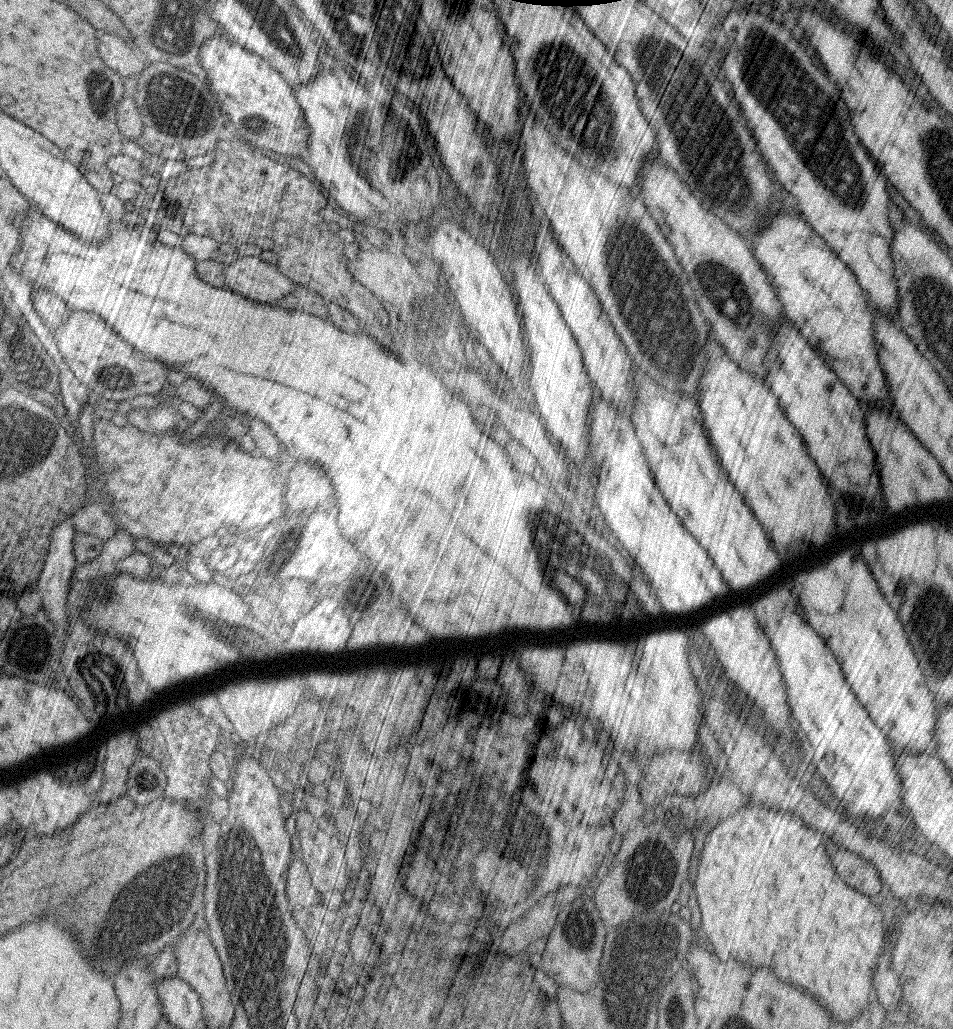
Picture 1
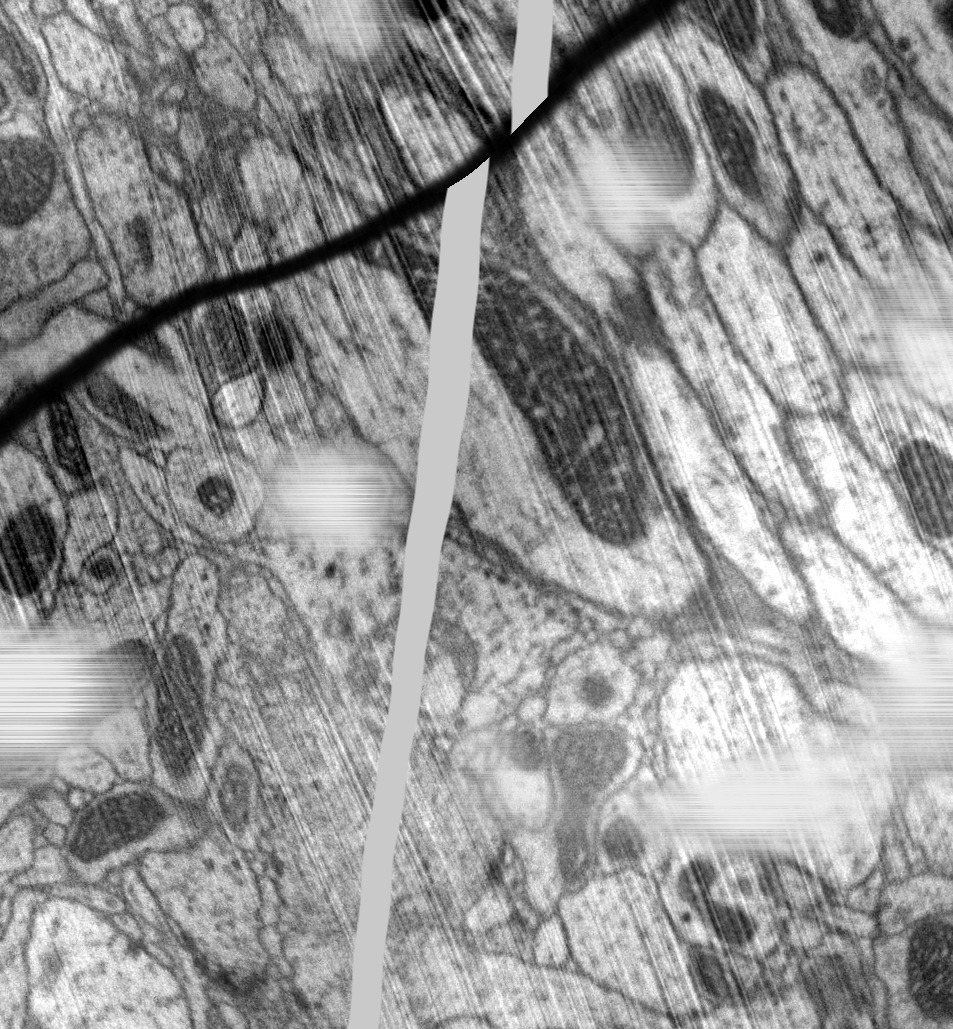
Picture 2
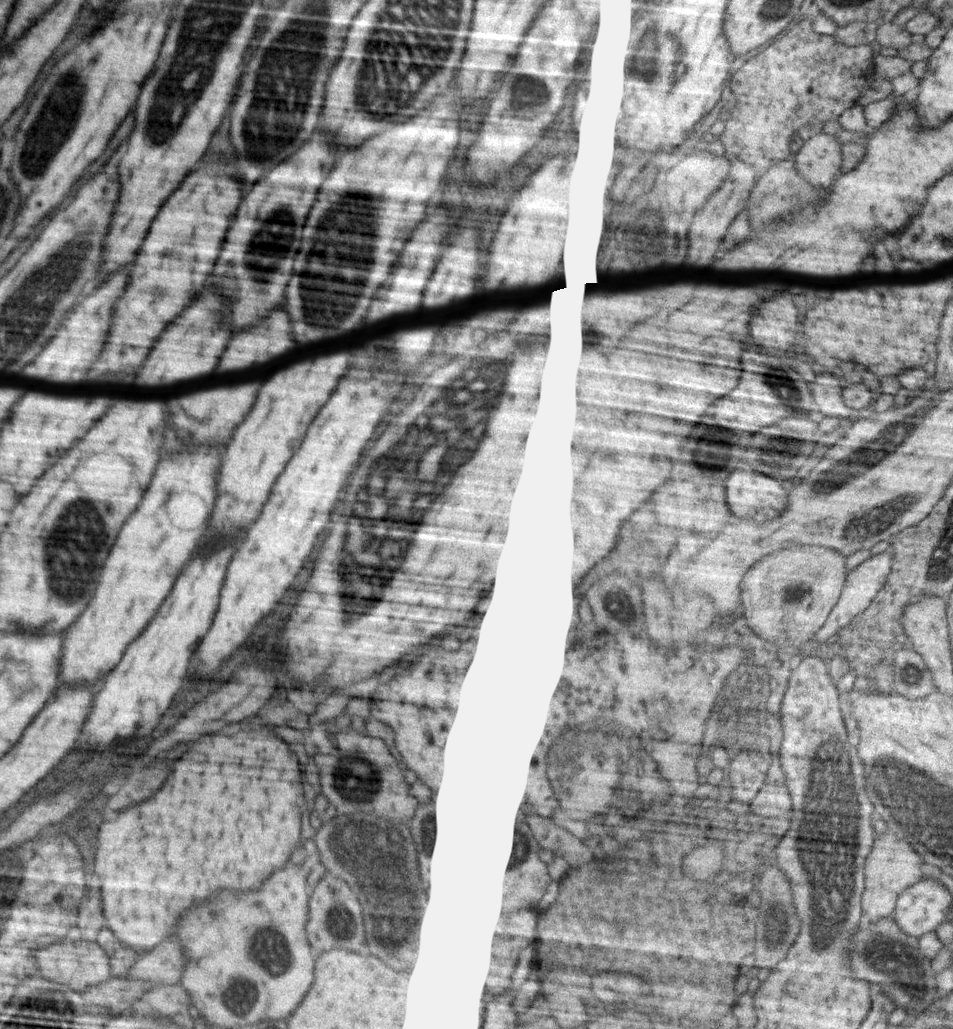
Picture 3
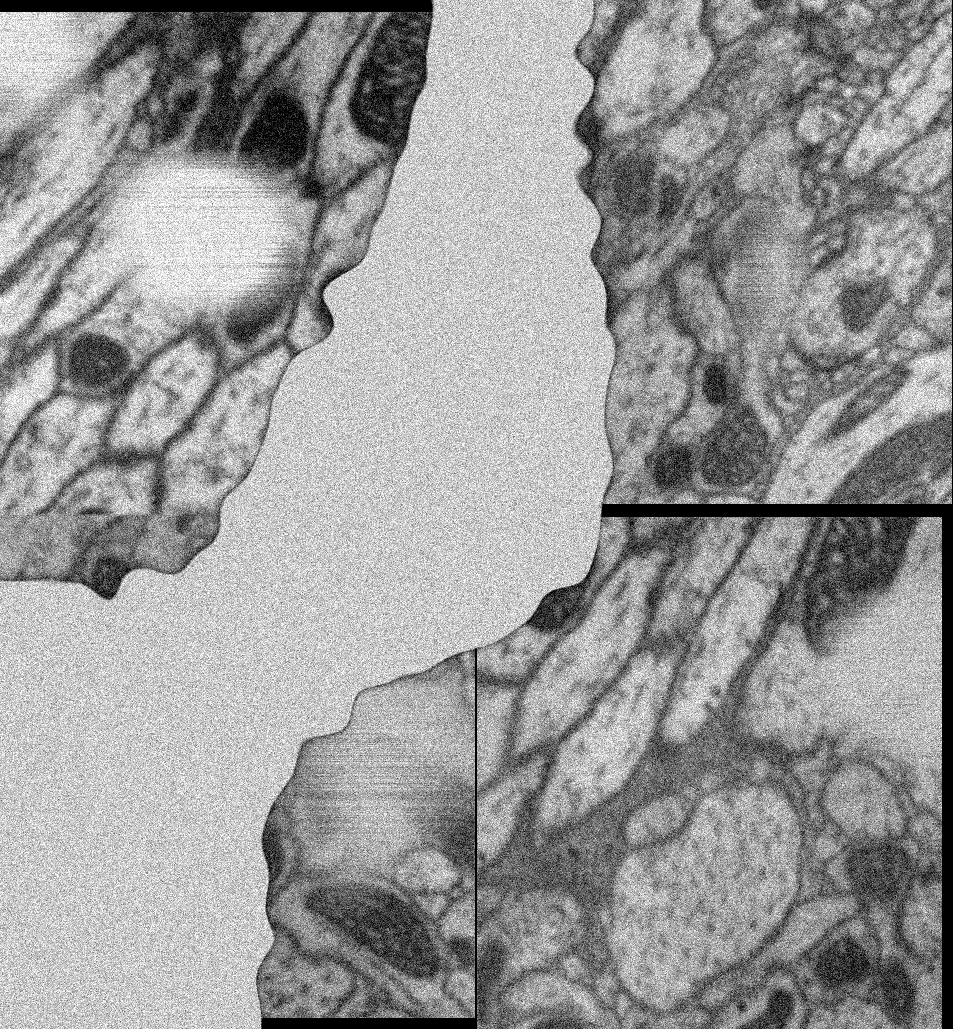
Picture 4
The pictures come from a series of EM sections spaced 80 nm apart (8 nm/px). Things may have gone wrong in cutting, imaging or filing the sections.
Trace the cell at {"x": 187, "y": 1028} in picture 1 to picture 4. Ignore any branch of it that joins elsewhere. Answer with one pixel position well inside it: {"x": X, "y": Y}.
{"x": 429, "y": 870}

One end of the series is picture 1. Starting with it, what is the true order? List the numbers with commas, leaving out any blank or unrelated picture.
1, 3, 2, 4

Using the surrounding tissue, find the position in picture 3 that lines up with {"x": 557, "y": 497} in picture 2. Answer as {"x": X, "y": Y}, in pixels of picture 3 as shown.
{"x": 399, "y": 586}

